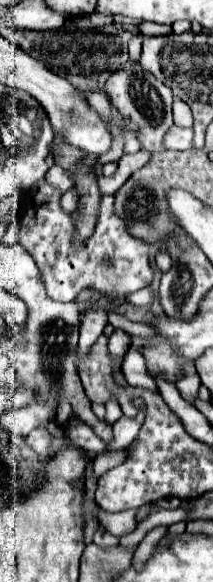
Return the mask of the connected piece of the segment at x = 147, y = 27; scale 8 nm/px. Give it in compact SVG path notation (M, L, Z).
M142 22L140 30L142 30L142 34L146 34L146 36L158 36L158 34L168 34L168 32L172 32L172 28L170 28L168 24L154 24L154 22Z

